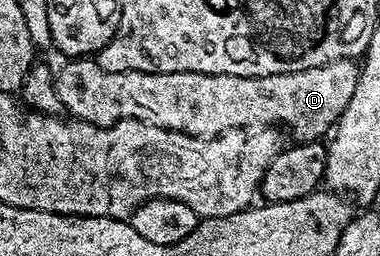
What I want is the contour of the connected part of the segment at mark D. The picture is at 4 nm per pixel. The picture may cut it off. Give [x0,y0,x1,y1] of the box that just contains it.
[55,57,361,143]

